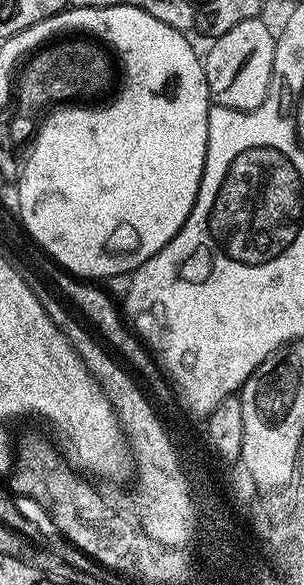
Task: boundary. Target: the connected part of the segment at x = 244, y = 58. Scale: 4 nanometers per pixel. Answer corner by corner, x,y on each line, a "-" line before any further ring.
257,17
242,21
242,25
234,25
230,33
222,33
222,37
215,39
208,56
203,56
208,94
215,106
229,107
235,111
253,111
262,105
262,101
266,101
268,86
272,84
276,35
262,20

